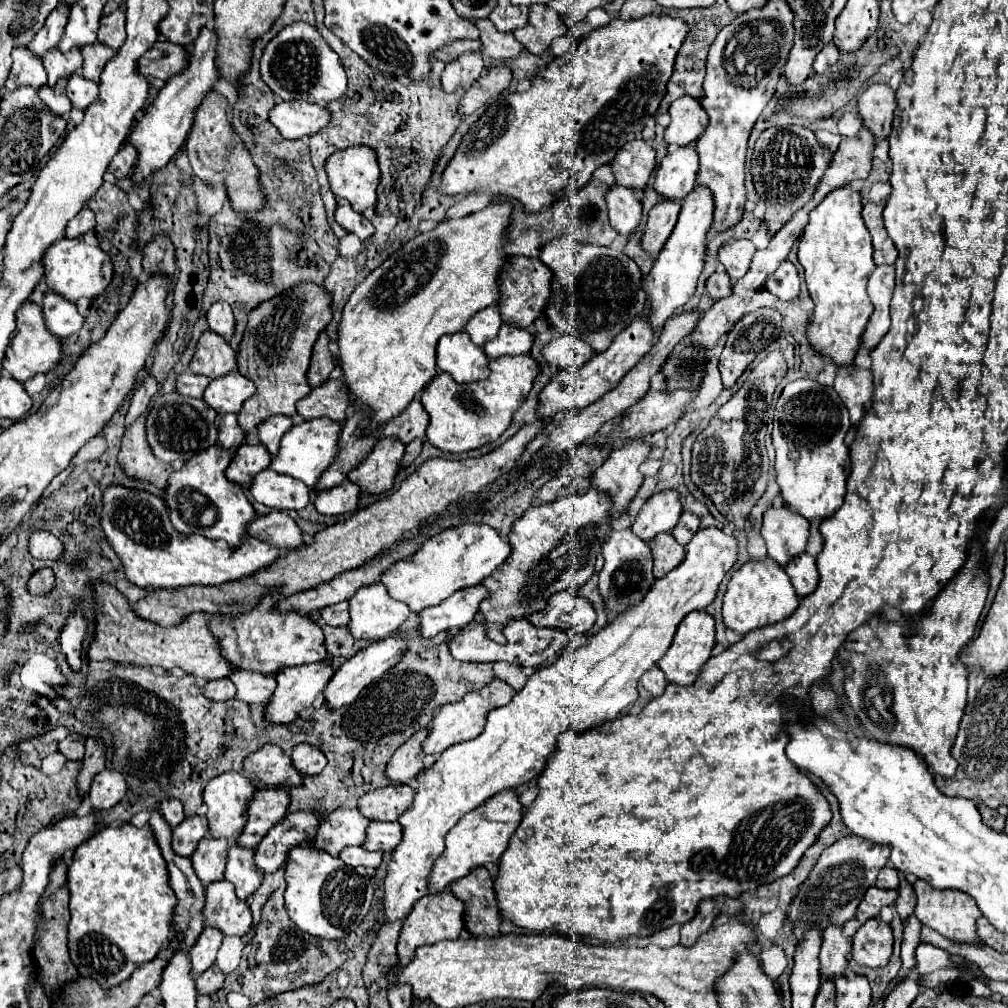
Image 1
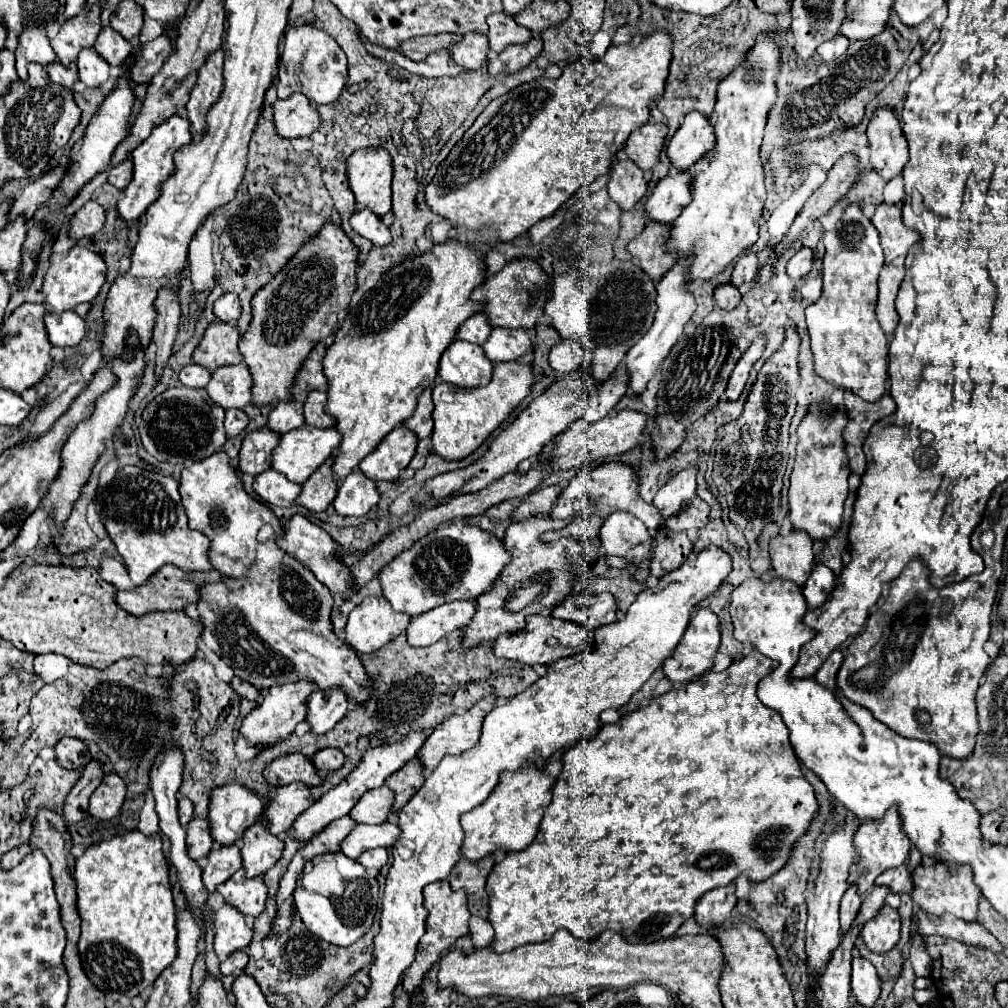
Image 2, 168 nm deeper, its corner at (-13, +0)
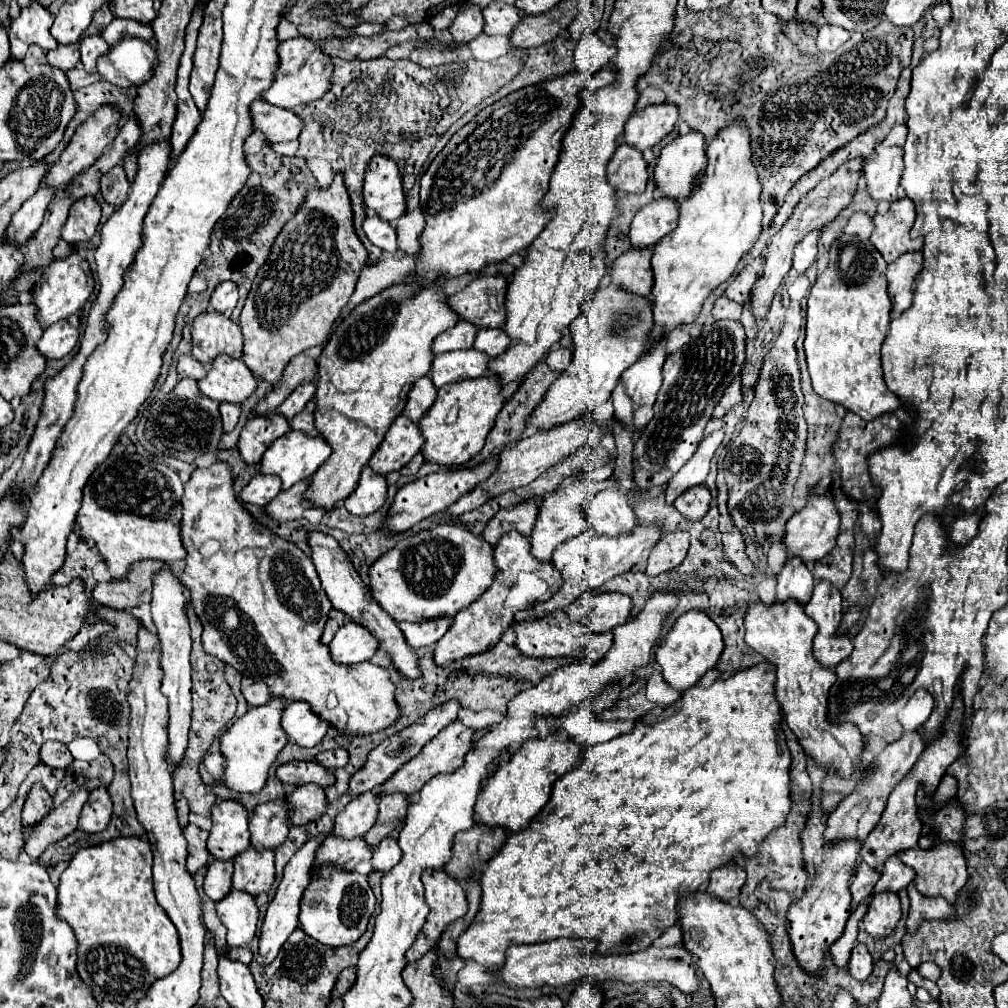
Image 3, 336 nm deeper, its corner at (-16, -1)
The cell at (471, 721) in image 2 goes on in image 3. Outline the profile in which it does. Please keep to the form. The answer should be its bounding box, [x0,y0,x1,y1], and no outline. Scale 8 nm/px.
[380,719,476,795]

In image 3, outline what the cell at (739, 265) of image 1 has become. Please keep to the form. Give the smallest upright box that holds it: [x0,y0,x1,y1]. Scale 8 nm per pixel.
[724,265,758,303]

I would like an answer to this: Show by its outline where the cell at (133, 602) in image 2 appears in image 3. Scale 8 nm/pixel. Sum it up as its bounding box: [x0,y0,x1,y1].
[92,561,170,611]

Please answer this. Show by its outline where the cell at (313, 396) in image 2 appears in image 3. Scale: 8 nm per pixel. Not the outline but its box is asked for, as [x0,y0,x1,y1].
[290,401,320,437]

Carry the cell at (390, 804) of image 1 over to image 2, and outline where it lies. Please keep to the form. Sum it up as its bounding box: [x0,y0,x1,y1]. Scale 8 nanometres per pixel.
[349,786,393,824]

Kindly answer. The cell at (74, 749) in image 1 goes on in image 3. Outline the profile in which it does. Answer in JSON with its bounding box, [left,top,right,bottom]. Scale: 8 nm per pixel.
[40,741,74,769]

